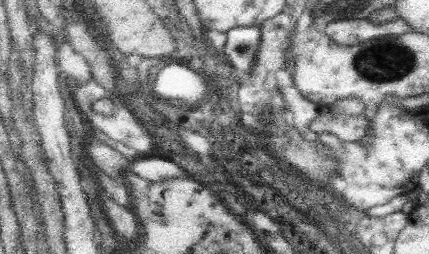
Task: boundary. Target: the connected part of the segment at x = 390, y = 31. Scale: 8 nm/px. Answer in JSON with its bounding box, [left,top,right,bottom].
[322,16,409,47]

